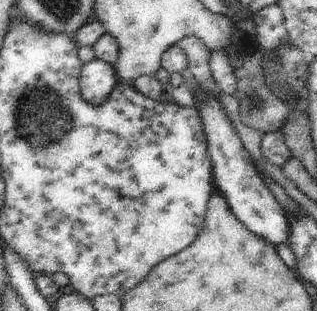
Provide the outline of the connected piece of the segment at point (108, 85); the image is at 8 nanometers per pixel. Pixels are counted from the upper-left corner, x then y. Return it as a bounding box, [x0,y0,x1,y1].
[81,58,121,106]

